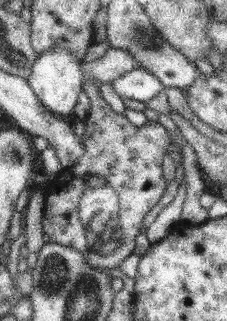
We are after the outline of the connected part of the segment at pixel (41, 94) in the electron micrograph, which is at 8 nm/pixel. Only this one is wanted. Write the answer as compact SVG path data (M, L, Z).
M68 49L47 51L37 56L34 67L31 69L31 76L26 79L40 106L61 119L73 116L72 108L74 108L76 98L83 88L83 74L80 73L80 63L76 57L72 57L72 53Z

